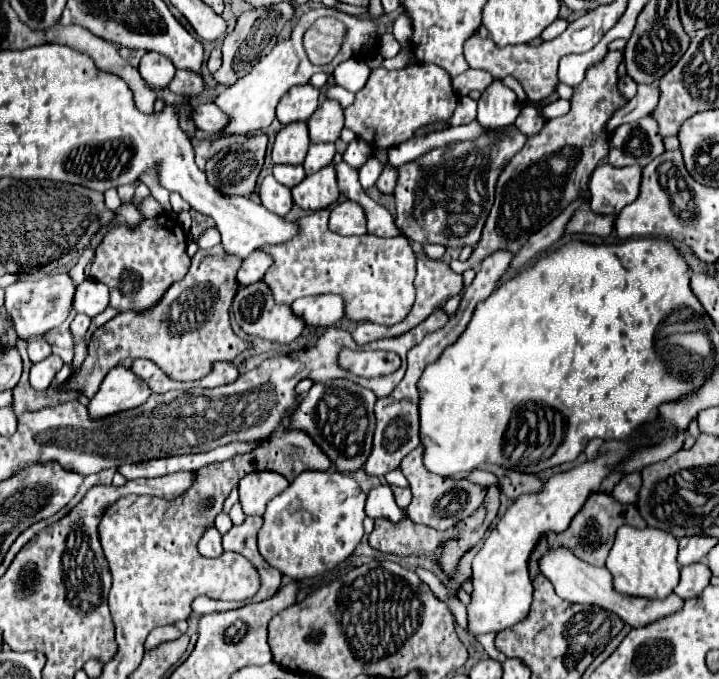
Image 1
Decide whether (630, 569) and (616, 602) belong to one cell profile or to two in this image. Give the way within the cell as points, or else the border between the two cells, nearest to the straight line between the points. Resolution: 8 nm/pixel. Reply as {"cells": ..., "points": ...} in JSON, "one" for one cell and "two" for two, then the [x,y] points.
{"cells":"two","points":[[606,567],[607,570],[609,570],[609,572],[613,575],[614,587],[623,594],[643,598],[663,599],[669,596],[669,594],[674,593]]}

